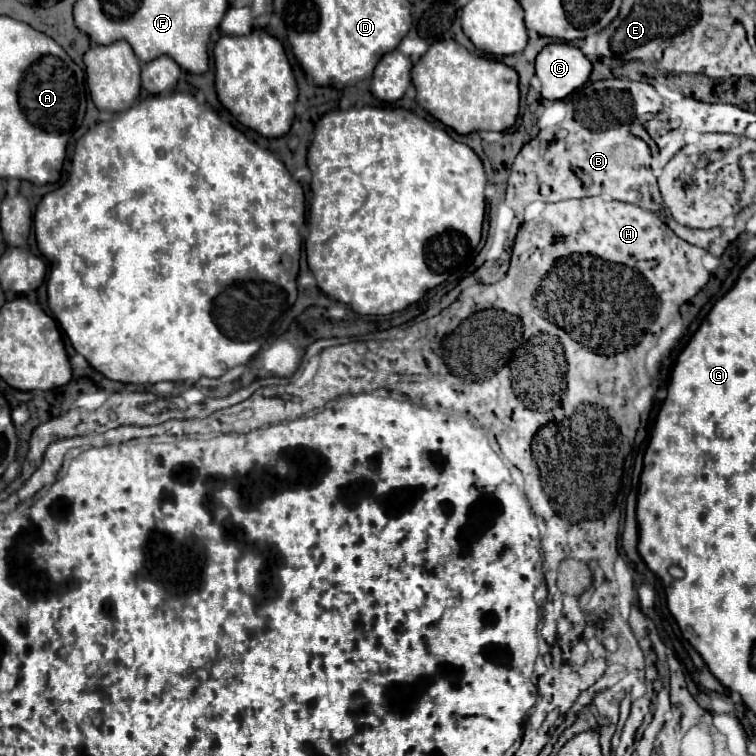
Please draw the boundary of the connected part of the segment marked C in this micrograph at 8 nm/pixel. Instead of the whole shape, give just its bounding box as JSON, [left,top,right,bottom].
[537,43,591,99]

